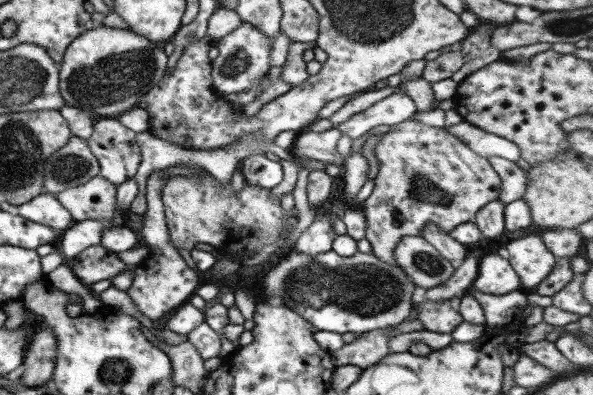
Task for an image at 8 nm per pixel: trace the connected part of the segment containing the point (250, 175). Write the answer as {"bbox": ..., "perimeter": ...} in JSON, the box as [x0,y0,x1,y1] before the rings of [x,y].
{"bbox":[242,155,283,189],"perimeter":[[[249,155],[242,160],[242,175],[246,183],[268,189],[276,187],[283,179],[283,167],[264,155]]]}

